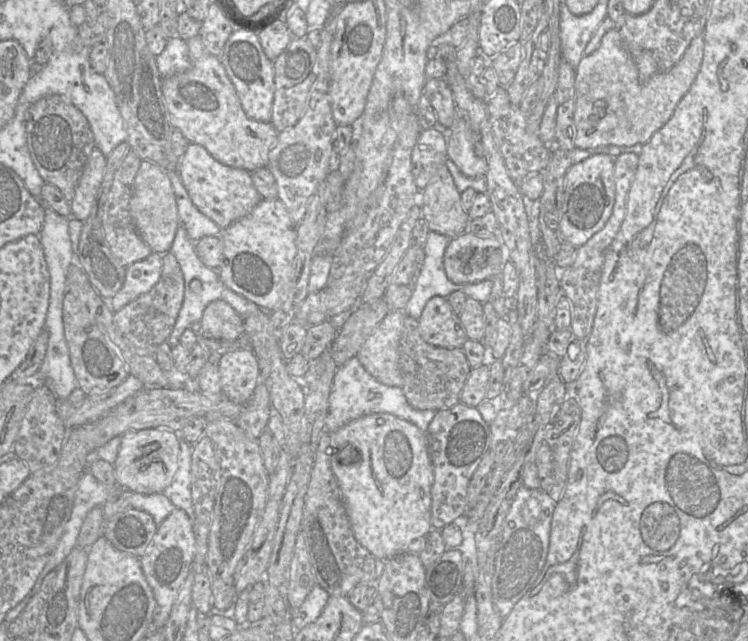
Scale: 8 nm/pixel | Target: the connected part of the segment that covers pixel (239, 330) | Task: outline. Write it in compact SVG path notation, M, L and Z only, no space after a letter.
M215 300L205 308L200 329L208 338L235 340L244 334L244 321L227 302Z

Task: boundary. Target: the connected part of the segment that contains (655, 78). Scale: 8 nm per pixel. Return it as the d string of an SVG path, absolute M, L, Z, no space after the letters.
M614 27L606 32L599 47L593 53L584 55L576 68L575 147L590 149L605 145L645 144L670 119L680 100L690 90L700 72L704 52L704 35L698 35L690 41L678 61L670 69L656 73L646 82L640 83L638 69L619 30Z

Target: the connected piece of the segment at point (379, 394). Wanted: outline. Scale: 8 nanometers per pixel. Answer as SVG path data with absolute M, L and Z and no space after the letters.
M357 357L350 358L337 368L329 395L329 408L325 418L325 430L335 432L362 416L375 413L390 413L417 426L426 434L437 411L417 410L409 405L401 387L387 386L378 382L361 365Z

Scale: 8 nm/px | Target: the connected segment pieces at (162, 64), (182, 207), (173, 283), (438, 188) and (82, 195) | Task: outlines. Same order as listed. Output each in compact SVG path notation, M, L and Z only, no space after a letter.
M179 36L168 39L163 52L156 56L156 65L162 79L186 72L191 67L187 41Z
M166 171L176 197L180 223L187 231L189 238L196 242L205 236L220 236L221 228L210 218L202 214L192 203L178 171Z
M172 252L162 255L162 271L159 281L147 293L114 312L114 323L124 339L139 355L152 355L159 345L168 340L184 301L184 276Z
M445 165L440 166L428 185L422 190L421 216L427 221L430 231L451 239L467 230L471 219L462 207L461 193L458 192L453 177Z
M97 147L93 148L80 173L74 197L70 201L71 217L84 221L91 213L103 180L106 159Z

